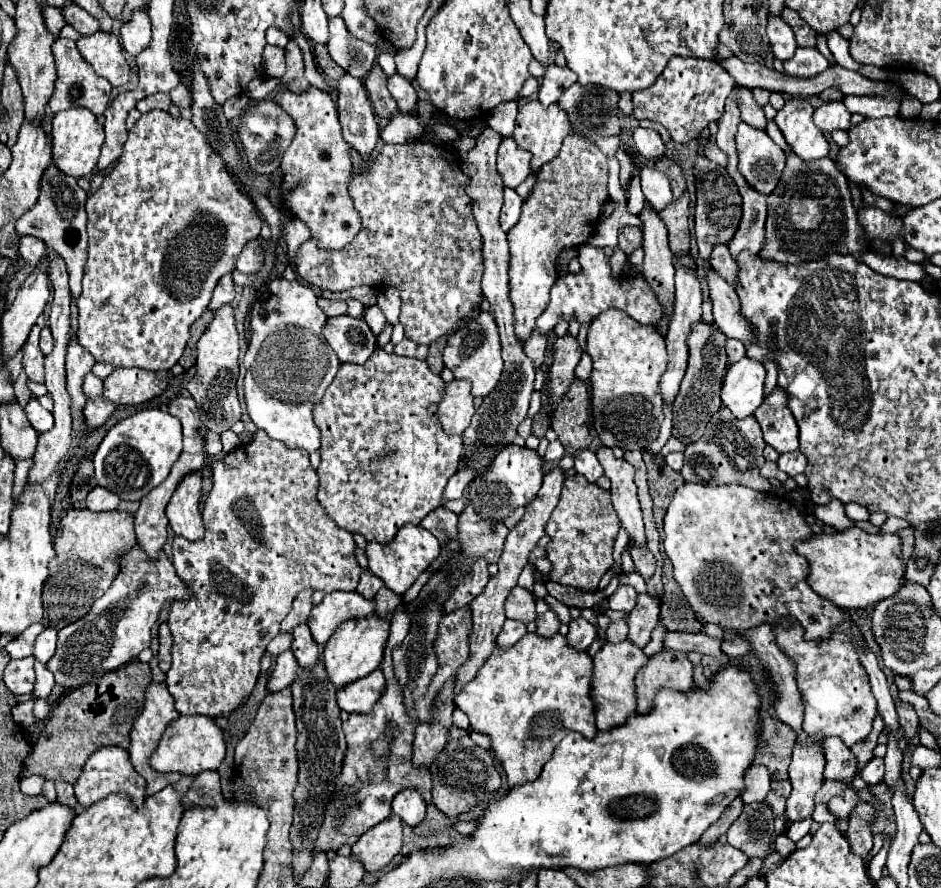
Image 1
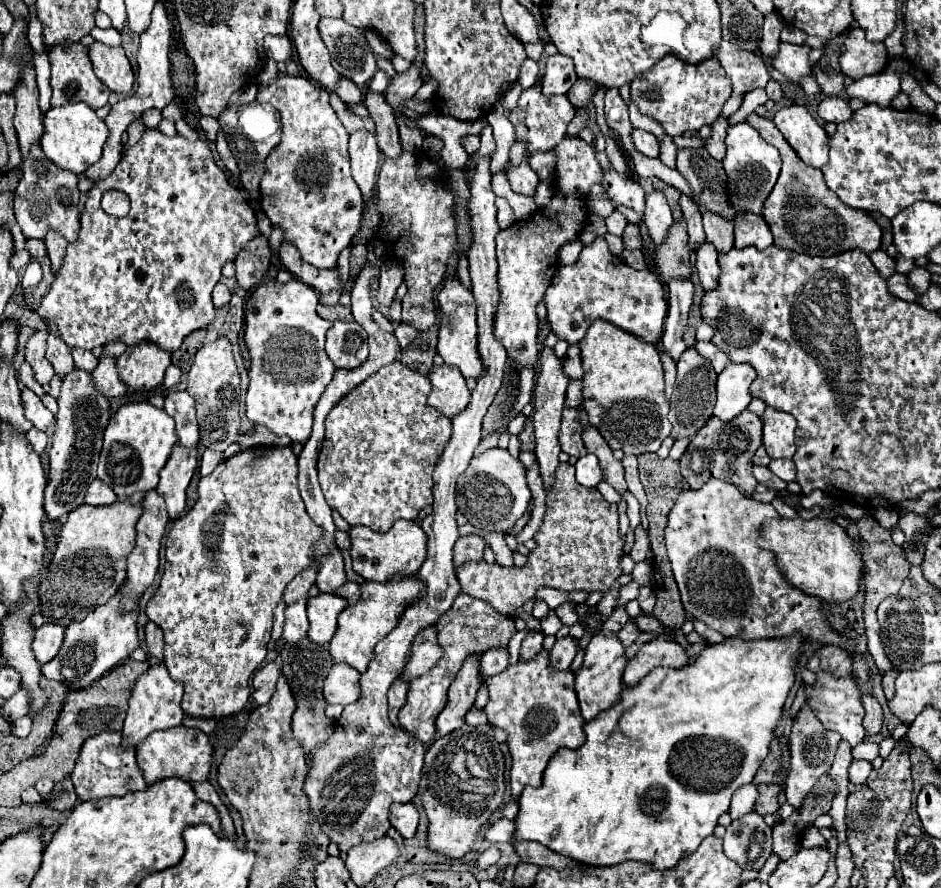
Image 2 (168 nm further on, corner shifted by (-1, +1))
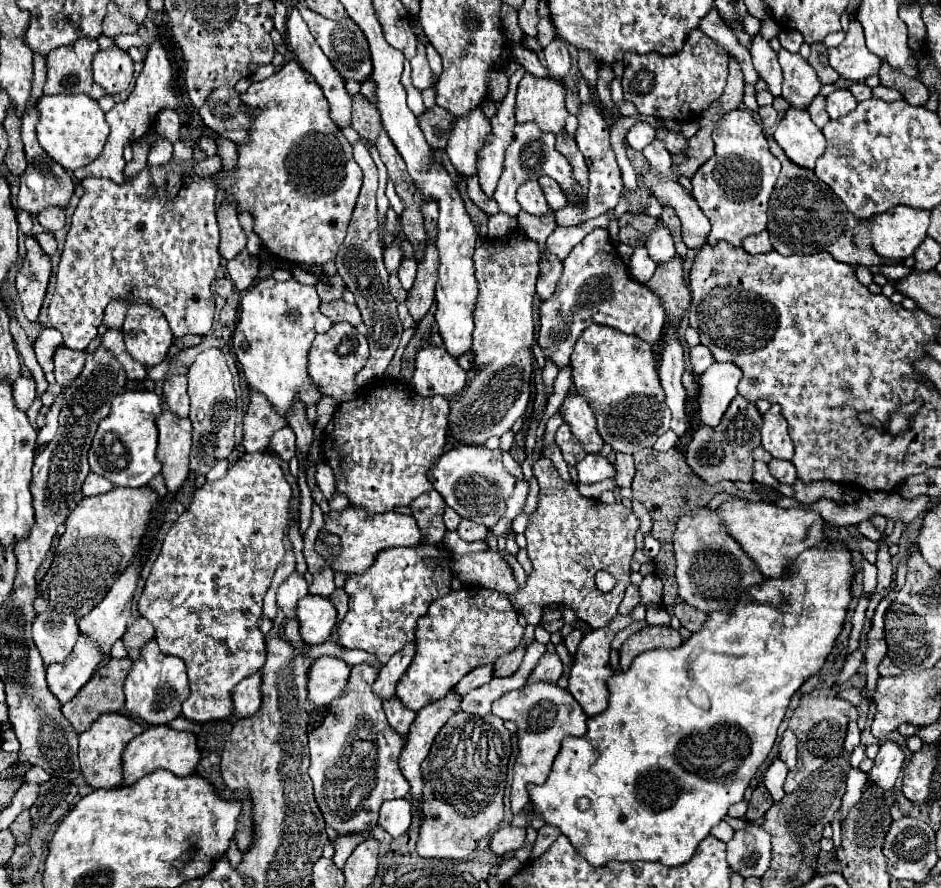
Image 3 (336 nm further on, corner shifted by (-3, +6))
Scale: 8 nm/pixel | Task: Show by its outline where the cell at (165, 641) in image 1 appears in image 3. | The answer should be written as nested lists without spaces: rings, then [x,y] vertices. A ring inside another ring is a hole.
[[[137,619],[133,621],[133,625],[127,627],[127,633],[123,635],[123,641],[125,641],[125,647],[129,651],[129,657],[135,661],[139,659],[141,655],[141,649],[155,639],[155,629],[153,625],[147,621],[147,619]]]

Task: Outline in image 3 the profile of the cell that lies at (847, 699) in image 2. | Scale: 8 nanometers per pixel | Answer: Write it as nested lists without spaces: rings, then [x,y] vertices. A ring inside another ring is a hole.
[[[851,721],[849,723],[849,727],[847,727],[847,739],[845,739],[845,751],[853,751],[853,747],[857,747],[859,745],[859,741],[861,741],[861,731],[859,731],[859,727],[857,727],[857,723],[855,721]]]

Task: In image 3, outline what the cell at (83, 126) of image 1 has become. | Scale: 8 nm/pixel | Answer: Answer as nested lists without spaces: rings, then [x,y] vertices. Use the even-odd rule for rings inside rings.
[[[49,95],[39,99],[39,125],[37,139],[41,147],[67,171],[89,165],[101,151],[109,135],[109,125],[105,123],[105,113],[99,109],[97,101],[87,95]]]

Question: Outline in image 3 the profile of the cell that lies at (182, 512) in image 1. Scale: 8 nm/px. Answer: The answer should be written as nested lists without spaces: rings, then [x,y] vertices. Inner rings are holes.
[[[163,403],[163,413],[157,419],[159,447],[157,459],[163,465],[163,479],[169,493],[175,493],[189,475],[189,453],[191,453],[191,421],[179,419]]]

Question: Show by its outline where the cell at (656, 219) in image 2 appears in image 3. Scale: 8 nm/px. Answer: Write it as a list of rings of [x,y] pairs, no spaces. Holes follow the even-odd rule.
[[[657,219],[653,231],[649,233],[649,237],[645,241],[645,247],[647,247],[647,251],[649,251],[649,255],[655,263],[669,261],[675,255],[675,245],[673,245],[671,231],[663,223],[663,219]]]

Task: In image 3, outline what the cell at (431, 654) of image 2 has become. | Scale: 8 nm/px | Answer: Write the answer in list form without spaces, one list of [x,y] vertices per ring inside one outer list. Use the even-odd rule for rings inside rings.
[[[407,643],[401,651],[397,651],[387,665],[381,667],[379,677],[373,685],[373,691],[381,697],[381,699],[389,699],[395,695],[395,685],[397,681],[403,677],[403,673],[407,671],[407,667],[411,665],[415,657],[415,643]]]

